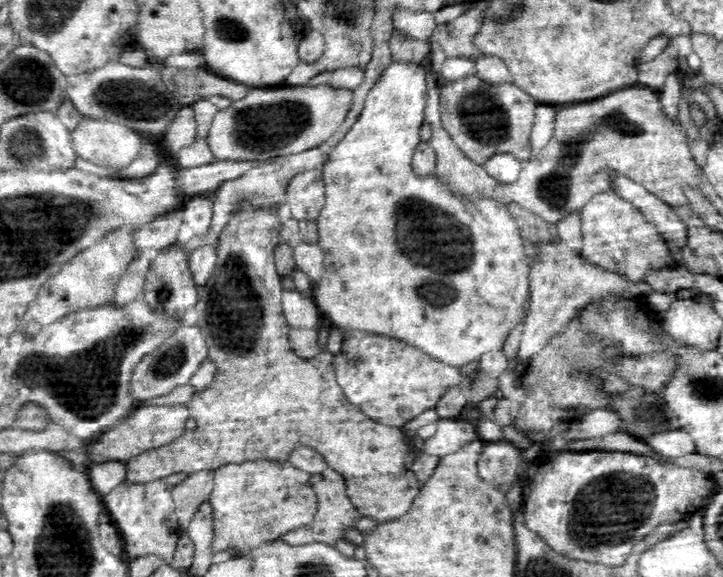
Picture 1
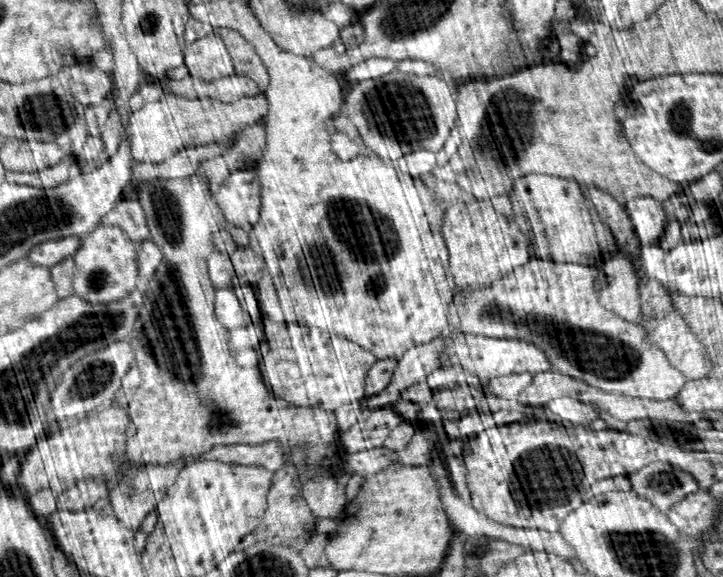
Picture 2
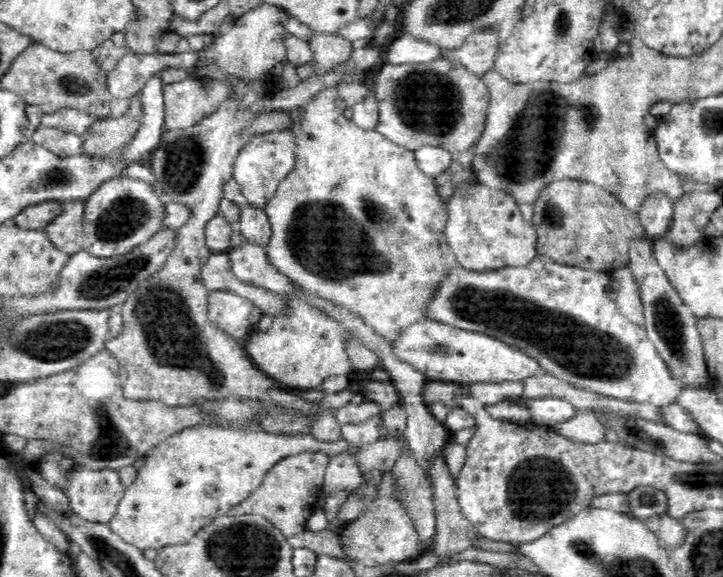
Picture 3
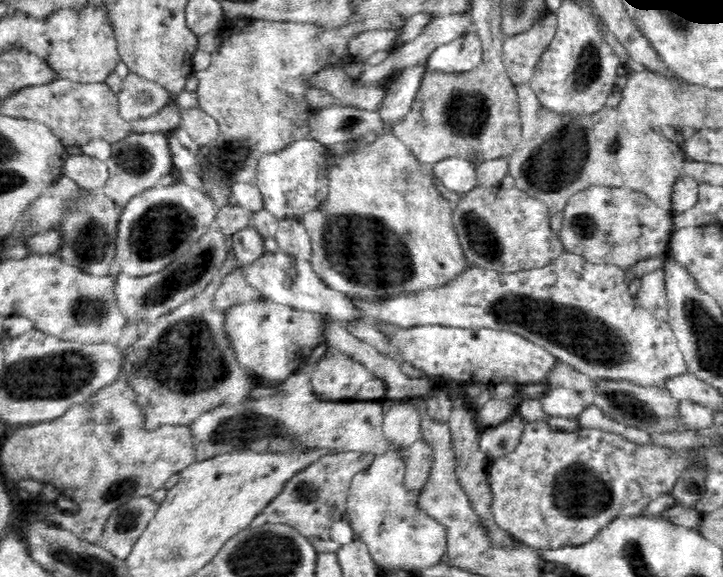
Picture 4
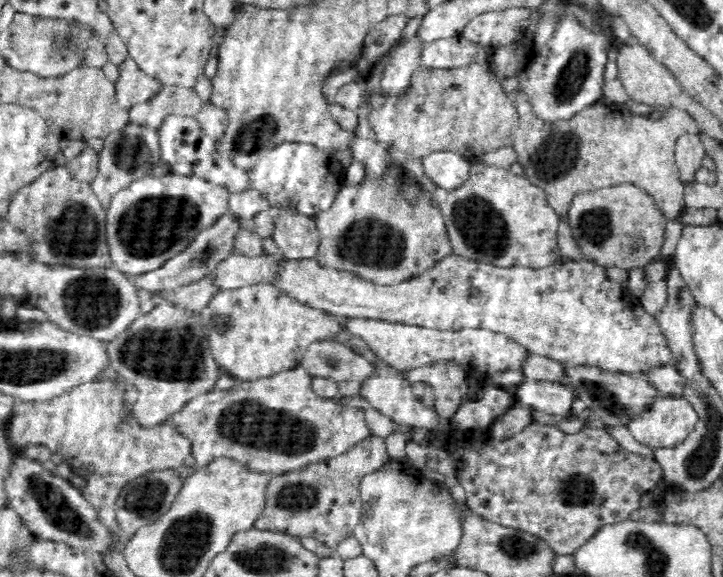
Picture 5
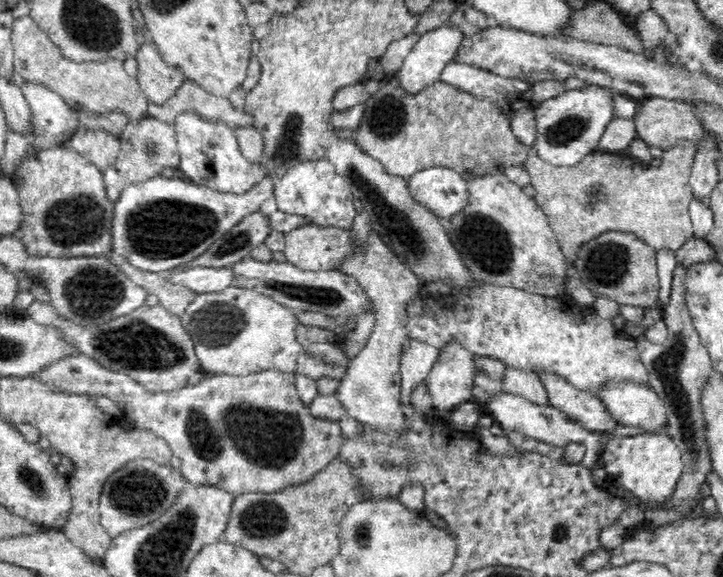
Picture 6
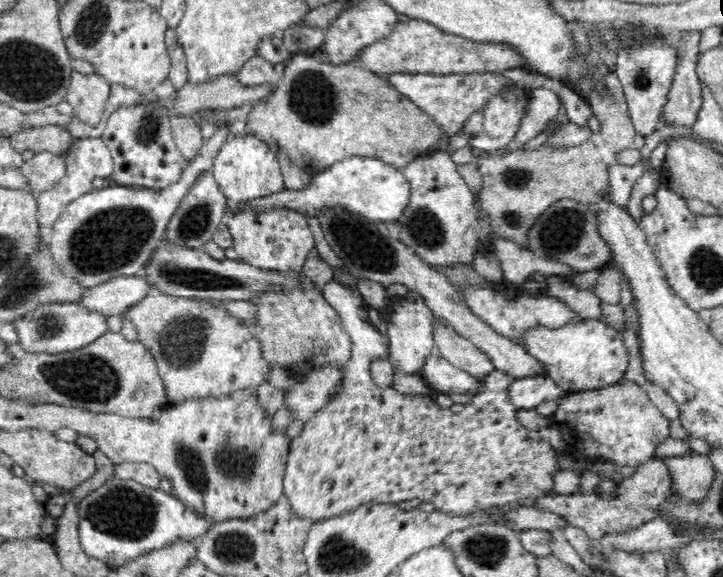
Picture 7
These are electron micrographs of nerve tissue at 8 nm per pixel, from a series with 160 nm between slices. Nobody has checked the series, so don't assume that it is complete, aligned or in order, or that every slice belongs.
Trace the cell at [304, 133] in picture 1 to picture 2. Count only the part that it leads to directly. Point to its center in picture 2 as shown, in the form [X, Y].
[160, 130]

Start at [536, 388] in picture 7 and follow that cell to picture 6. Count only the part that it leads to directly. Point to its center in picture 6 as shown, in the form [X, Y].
[542, 422]

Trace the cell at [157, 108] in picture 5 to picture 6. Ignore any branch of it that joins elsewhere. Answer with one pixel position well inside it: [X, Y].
[208, 106]

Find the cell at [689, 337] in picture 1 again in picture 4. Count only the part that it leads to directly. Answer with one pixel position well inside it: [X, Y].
[652, 295]

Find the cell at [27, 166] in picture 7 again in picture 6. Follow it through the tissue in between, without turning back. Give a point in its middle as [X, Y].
[101, 148]

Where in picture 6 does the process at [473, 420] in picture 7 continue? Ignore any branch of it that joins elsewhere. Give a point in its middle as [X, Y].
[526, 512]

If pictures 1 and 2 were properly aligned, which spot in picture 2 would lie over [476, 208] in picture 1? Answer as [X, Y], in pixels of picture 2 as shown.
[403, 201]

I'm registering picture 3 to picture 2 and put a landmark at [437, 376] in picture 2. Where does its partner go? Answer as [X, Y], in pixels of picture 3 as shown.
[441, 373]

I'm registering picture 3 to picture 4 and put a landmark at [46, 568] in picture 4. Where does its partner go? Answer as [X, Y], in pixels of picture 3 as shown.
[18, 515]

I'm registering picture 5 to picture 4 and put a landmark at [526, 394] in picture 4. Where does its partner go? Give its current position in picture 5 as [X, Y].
[523, 401]

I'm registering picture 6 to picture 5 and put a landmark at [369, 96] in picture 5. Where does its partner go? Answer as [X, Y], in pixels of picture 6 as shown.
[386, 118]

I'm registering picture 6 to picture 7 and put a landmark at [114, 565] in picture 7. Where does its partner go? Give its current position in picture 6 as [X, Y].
[124, 537]

